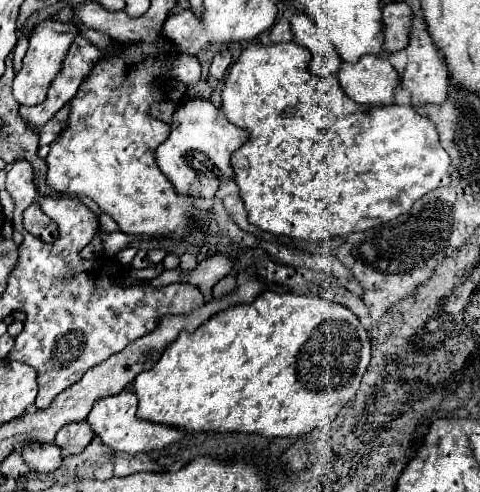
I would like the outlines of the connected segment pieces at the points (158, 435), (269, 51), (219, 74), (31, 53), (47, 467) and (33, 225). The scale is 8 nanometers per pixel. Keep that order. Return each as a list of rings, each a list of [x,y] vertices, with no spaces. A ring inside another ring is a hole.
[[[121,391],[117,395],[99,399],[91,413],[89,413],[89,423],[95,435],[101,437],[101,441],[111,447],[113,451],[123,451],[127,455],[139,455],[139,453],[149,453],[155,449],[163,449],[169,443],[179,441],[185,433],[175,429],[175,427],[165,427],[165,425],[155,425],[149,421],[143,421],[137,417],[138,399],[133,391]]]
[[[295,41],[277,45],[251,43],[229,69],[221,93],[223,115],[233,125],[249,131],[247,141],[233,151],[231,167],[253,225],[273,235],[319,243],[387,223],[407,213],[431,189],[449,185],[451,159],[427,117],[405,105],[391,105],[391,109],[355,105],[343,93],[337,77],[315,77],[309,73],[309,61],[309,51]]]
[[[221,49],[221,51],[217,51],[217,53],[213,55],[213,63],[211,63],[211,75],[213,75],[215,79],[223,79],[223,75],[225,75],[225,71],[229,69],[231,61],[233,61],[233,57],[231,57],[229,49]]]
[[[47,19],[35,25],[31,39],[29,39],[29,49],[23,57],[23,67],[15,75],[15,81],[13,81],[13,95],[21,105],[37,105],[45,101],[47,89],[53,83],[53,79],[57,77],[57,73],[61,71],[62,61],[77,34],[79,30],[71,22],[63,23]]]
[[[33,441],[33,443],[23,445],[23,459],[31,469],[39,473],[51,473],[61,465],[63,453],[55,443],[35,443]]]
[[[31,205],[31,213],[25,213],[23,225],[29,233],[33,233],[35,237],[39,237],[45,243],[55,241],[59,235],[57,225],[39,209],[39,205]]]

